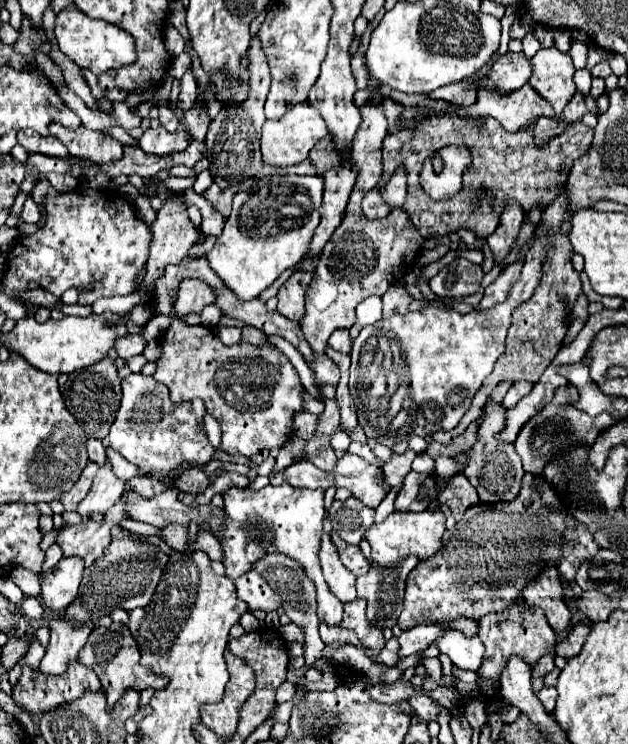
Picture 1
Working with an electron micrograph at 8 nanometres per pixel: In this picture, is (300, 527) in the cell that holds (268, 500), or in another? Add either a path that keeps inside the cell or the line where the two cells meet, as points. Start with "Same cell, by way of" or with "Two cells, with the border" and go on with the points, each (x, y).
Same cell, by way of (276, 517)

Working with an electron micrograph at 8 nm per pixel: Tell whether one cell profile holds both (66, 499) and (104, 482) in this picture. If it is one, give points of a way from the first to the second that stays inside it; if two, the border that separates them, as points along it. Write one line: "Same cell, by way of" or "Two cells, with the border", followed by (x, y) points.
Two cells, with the border (76, 510), (78, 508), (78, 505), (80, 505), (80, 503), (85, 499), (85, 496), (89, 493), (95, 474), (99, 471), (100, 467)

